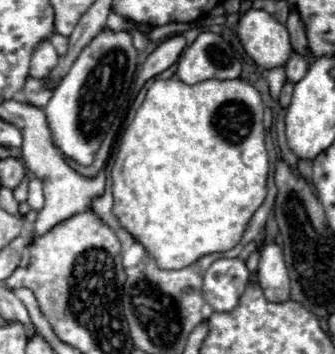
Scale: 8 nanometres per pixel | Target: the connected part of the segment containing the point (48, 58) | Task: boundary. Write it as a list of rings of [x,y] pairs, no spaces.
[[[41,40],[33,52],[31,58],[31,76],[35,78],[47,78],[49,72],[57,66],[57,52],[49,40]]]

